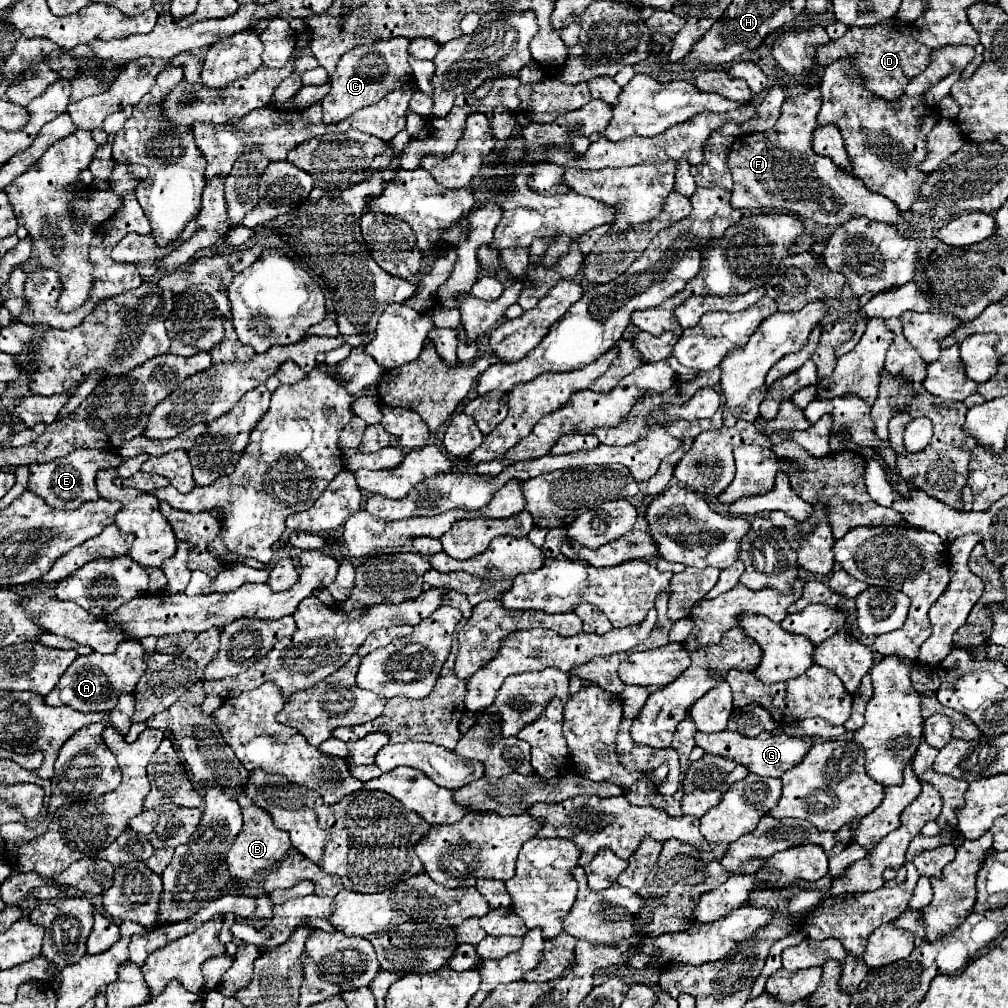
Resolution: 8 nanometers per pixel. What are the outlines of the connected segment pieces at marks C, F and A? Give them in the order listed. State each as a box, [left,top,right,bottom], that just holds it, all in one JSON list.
[[322,39,412,123],[728,89,906,225],[44,641,146,711]]

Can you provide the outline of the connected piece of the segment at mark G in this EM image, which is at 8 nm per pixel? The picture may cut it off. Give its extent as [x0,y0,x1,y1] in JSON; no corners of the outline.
[694,731,812,777]

